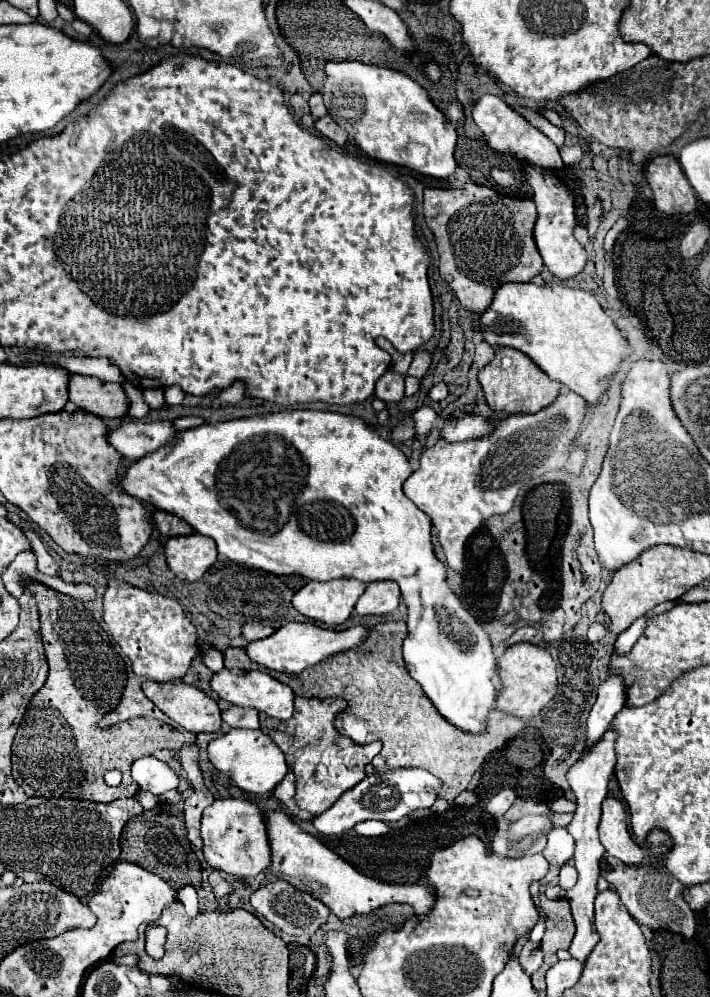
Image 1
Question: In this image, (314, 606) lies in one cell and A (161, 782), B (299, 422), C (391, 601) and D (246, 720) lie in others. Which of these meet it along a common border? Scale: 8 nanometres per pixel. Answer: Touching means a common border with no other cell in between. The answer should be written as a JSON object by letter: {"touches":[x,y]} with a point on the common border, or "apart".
{"A":"apart","B":{"touches":[338,578]},"C":{"touches":[358,597]},"D":"apart"}

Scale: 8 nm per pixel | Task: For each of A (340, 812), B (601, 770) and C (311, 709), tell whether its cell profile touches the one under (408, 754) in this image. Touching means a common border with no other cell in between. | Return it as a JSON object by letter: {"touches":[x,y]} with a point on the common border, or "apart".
{"A":{"touches":[418,765]},"B":"apart","C":{"touches":[340,714]}}

